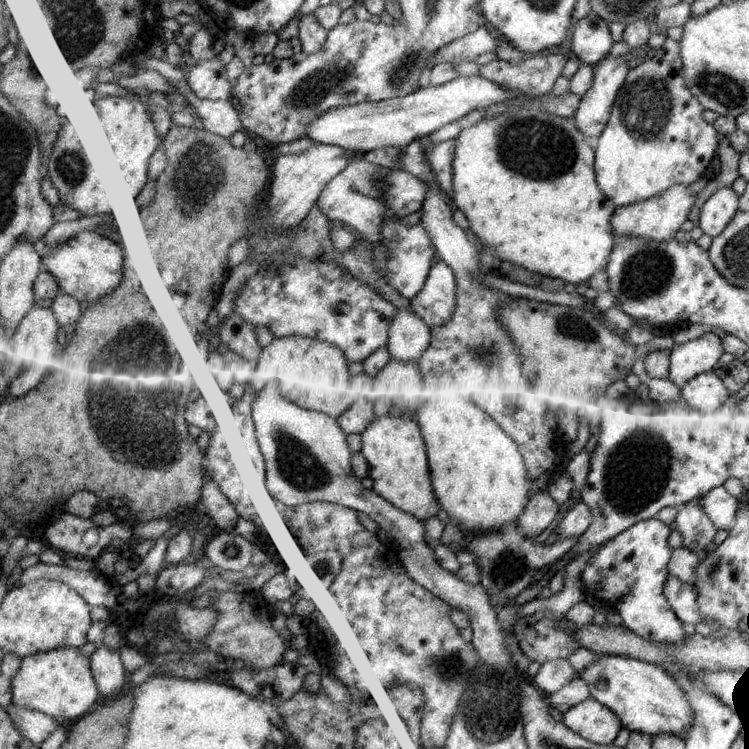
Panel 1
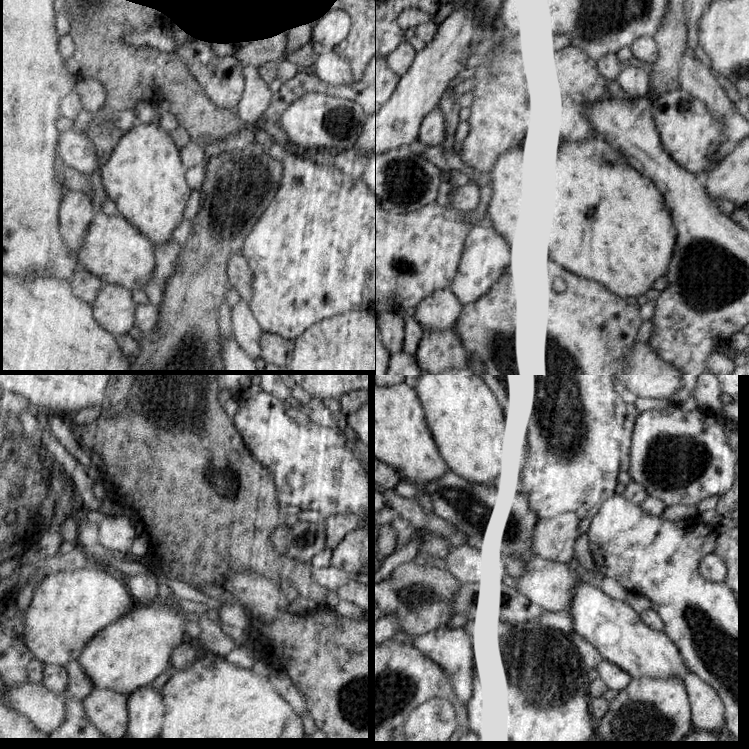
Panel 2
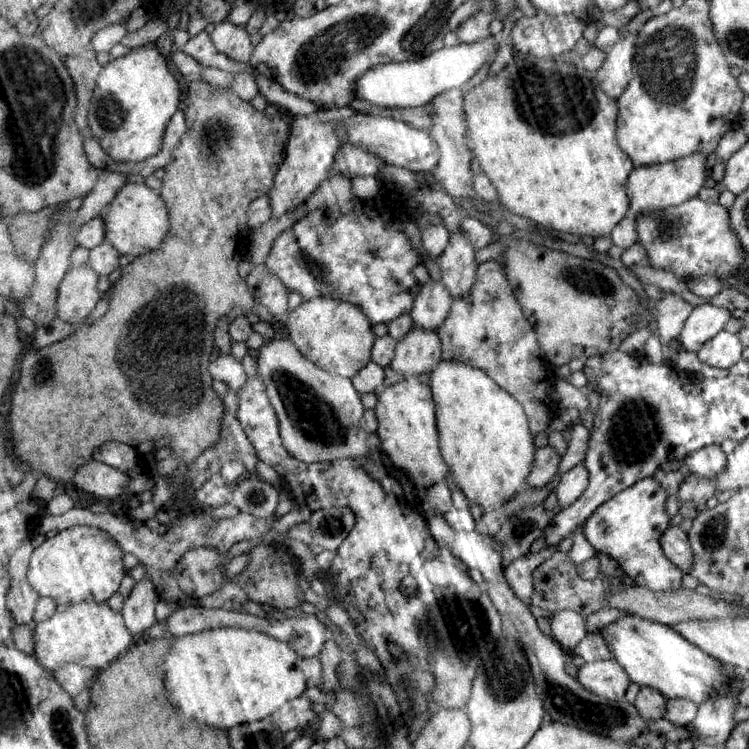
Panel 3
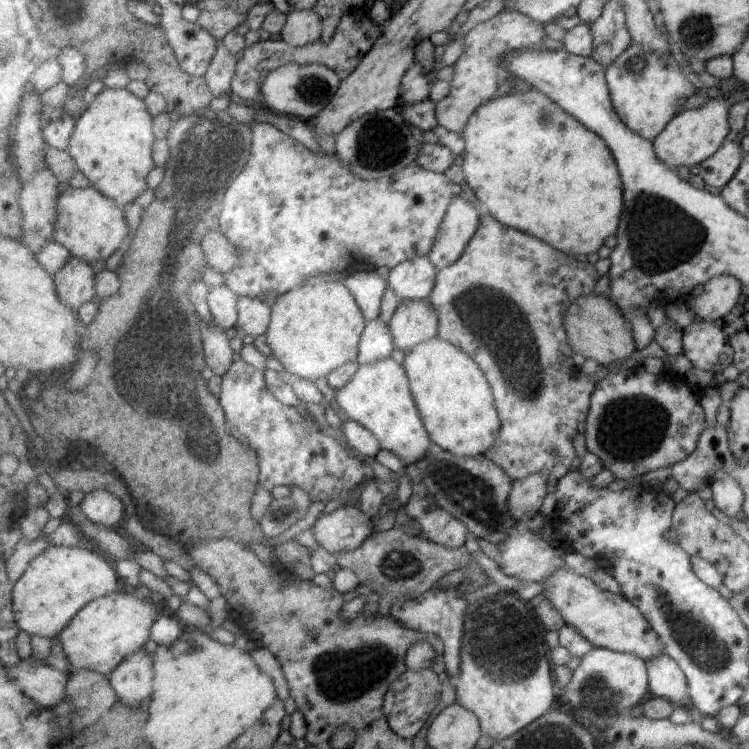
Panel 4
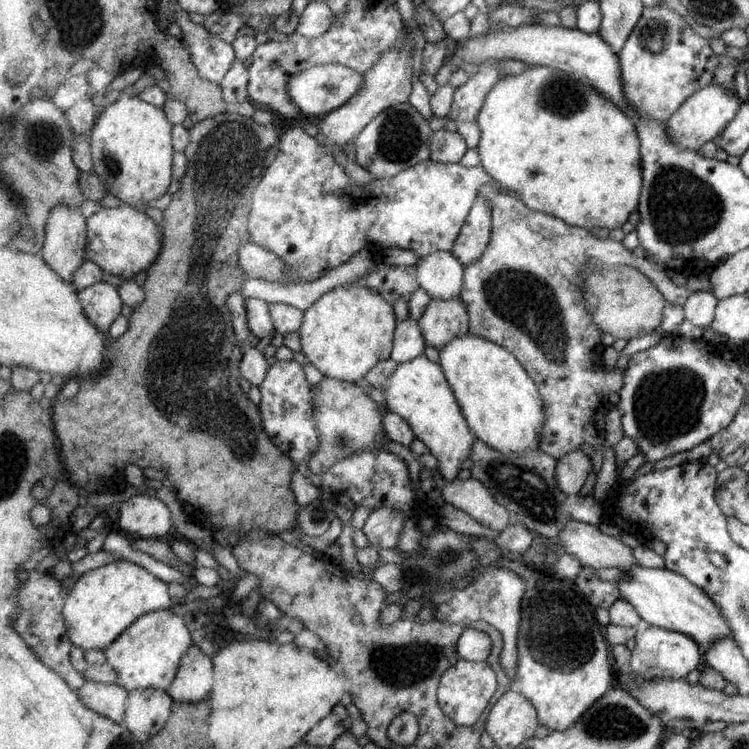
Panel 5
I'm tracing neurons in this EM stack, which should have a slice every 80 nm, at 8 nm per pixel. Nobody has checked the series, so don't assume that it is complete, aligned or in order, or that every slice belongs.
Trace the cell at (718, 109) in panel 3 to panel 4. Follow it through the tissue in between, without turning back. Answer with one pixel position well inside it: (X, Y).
(647, 92)

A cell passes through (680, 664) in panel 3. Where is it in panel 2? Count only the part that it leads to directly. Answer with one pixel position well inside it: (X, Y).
(612, 626)

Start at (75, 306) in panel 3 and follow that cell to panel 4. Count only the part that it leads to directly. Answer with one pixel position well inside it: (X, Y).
(77, 284)

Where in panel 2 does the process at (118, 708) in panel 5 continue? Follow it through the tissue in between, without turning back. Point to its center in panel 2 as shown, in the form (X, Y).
(47, 711)

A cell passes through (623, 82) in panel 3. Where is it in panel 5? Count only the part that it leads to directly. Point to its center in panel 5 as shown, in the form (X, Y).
(621, 11)

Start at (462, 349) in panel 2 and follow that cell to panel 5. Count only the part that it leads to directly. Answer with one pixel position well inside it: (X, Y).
(443, 321)

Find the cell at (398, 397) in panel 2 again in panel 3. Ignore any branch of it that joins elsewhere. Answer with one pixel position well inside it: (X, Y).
(409, 433)

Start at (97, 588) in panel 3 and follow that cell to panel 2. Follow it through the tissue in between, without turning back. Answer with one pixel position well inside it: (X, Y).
(69, 608)

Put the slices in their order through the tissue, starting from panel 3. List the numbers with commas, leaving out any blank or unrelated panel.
3, 1, 5, 4, 2

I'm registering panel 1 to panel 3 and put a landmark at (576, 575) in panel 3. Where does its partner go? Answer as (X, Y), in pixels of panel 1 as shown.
(568, 619)

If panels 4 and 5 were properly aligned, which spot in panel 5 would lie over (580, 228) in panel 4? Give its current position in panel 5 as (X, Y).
(603, 207)

